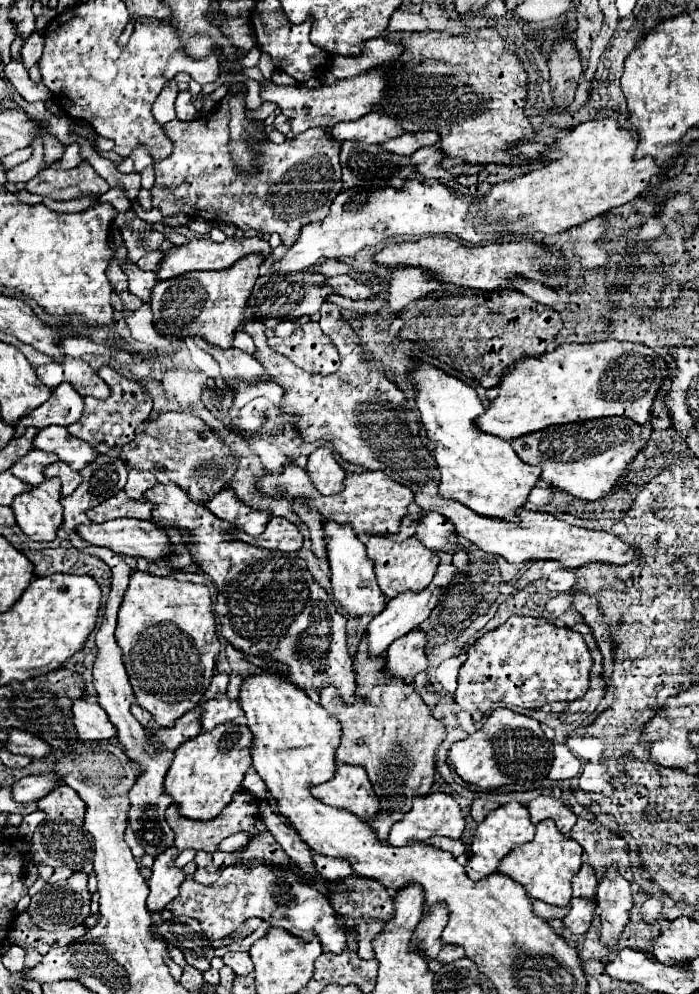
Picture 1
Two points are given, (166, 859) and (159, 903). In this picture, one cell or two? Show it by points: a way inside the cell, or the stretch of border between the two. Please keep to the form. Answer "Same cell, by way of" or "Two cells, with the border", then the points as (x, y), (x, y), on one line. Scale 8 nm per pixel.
Same cell, by way of (156, 898)

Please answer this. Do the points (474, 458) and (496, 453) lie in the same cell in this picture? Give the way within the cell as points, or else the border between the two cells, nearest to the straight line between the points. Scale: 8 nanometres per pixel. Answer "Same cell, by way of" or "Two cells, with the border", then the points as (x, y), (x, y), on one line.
Same cell, by way of (485, 453)

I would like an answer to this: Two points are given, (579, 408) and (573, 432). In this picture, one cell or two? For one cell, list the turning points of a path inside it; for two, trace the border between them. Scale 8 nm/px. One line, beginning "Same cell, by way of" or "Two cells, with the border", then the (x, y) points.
Two cells, with the border (519, 437), (525, 437), (530, 433), (535, 433), (554, 425), (590, 421), (590, 419), (602, 419), (602, 417), (629, 417), (633, 421)

